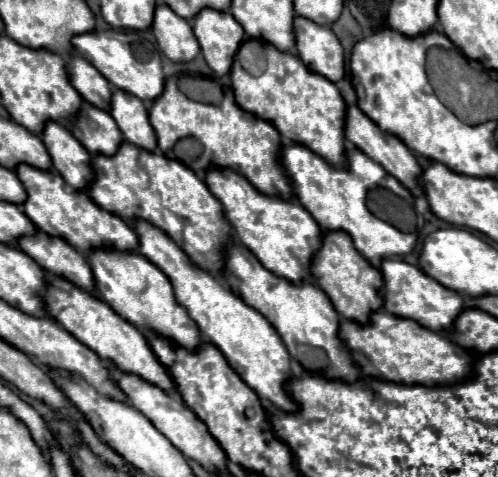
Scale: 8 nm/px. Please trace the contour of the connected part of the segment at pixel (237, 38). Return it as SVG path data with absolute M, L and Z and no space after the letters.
M204 8L194 18L194 34L216 76L230 74L234 56L244 42L244 28L228 12Z

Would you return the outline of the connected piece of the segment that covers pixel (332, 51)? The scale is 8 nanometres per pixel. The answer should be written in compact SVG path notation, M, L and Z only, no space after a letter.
M294 18L296 32L296 50L300 60L312 70L328 78L330 82L338 82L344 76L344 48L336 34L326 28L312 24L312 20Z

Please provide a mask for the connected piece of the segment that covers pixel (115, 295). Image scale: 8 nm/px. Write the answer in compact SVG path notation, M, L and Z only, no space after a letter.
M94 250L90 254L90 266L96 280L98 296L110 304L124 320L136 328L148 328L160 336L172 338L182 348L196 352L202 346L202 336L188 310L178 304L168 276L154 266L148 258L138 252L116 252L116 250Z

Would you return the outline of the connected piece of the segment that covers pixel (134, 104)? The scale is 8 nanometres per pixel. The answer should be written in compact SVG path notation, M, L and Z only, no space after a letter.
M114 90L110 114L120 126L126 142L136 144L138 148L144 148L148 152L154 152L158 148L156 132L148 120L148 108L140 98L124 90Z

